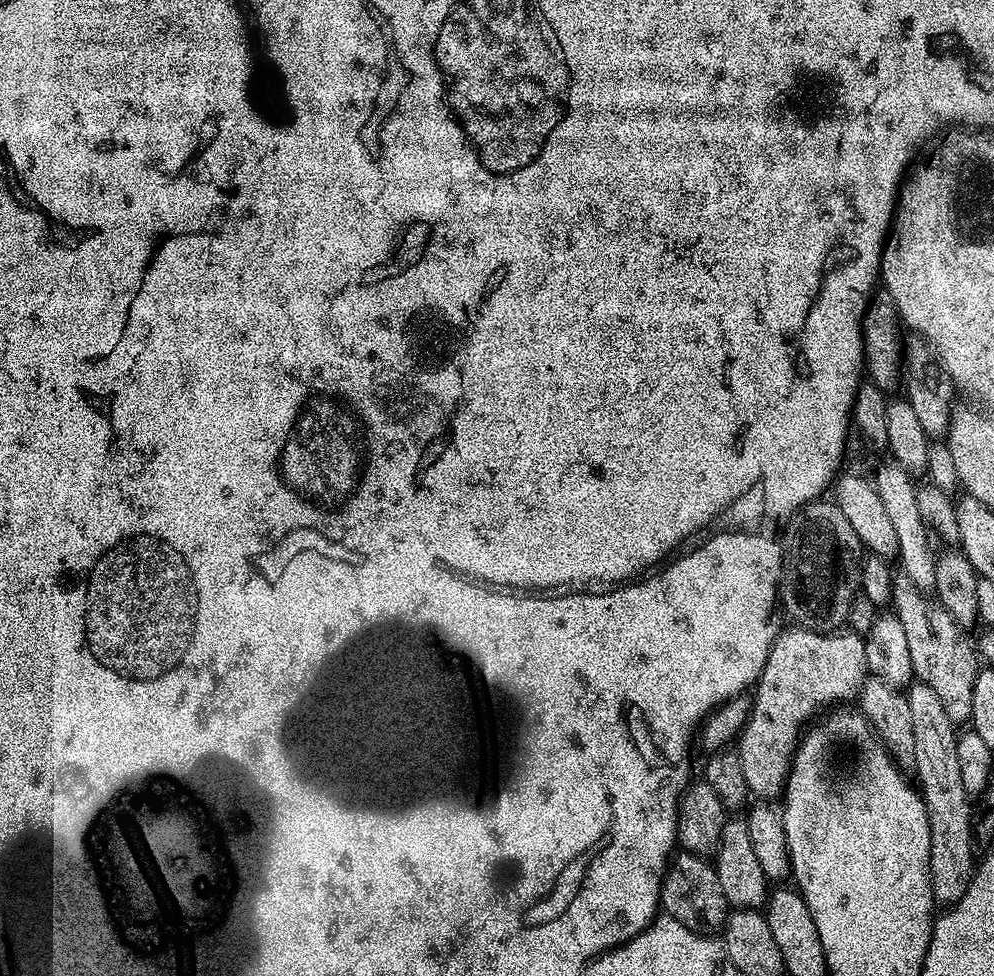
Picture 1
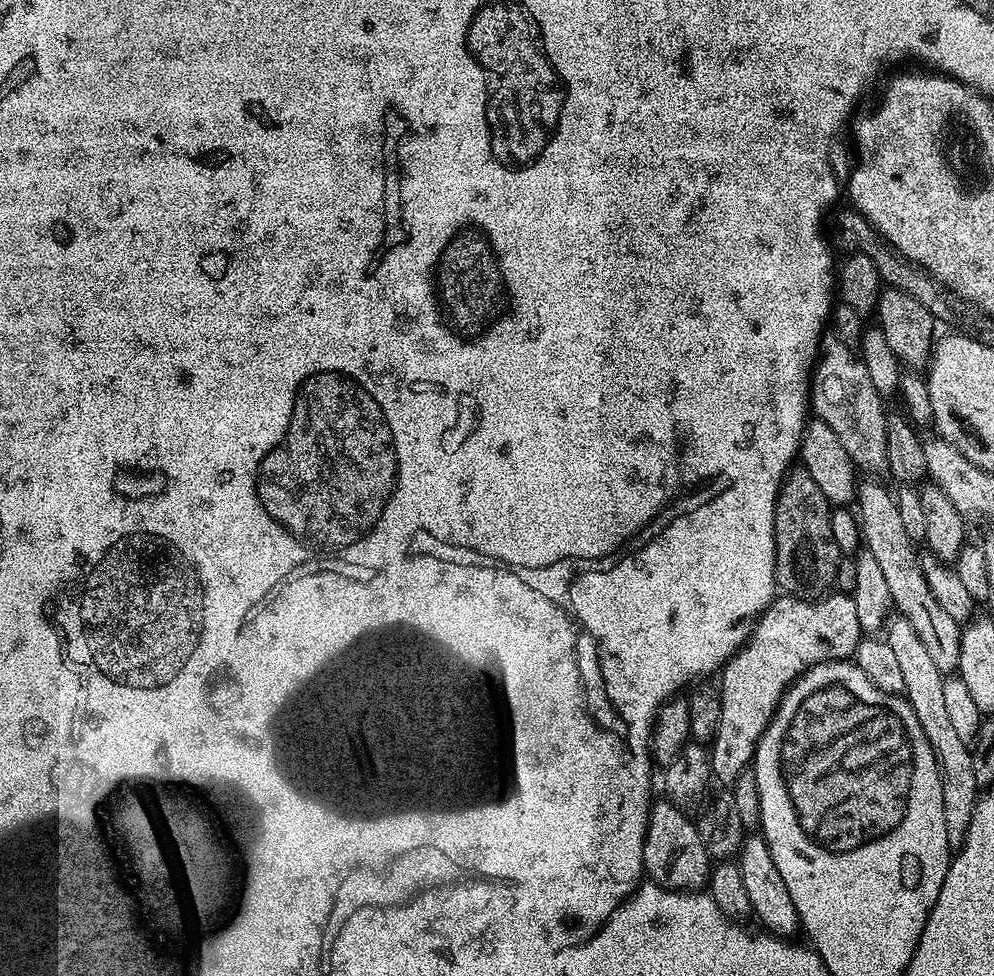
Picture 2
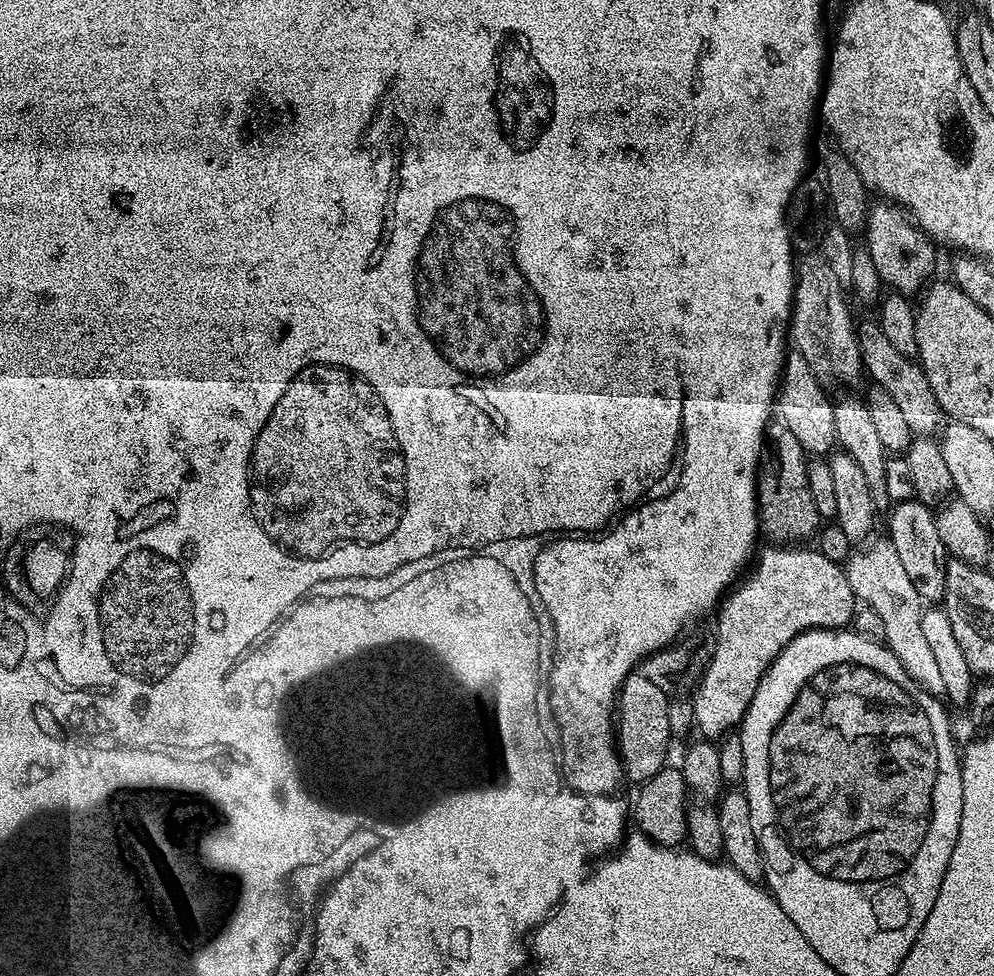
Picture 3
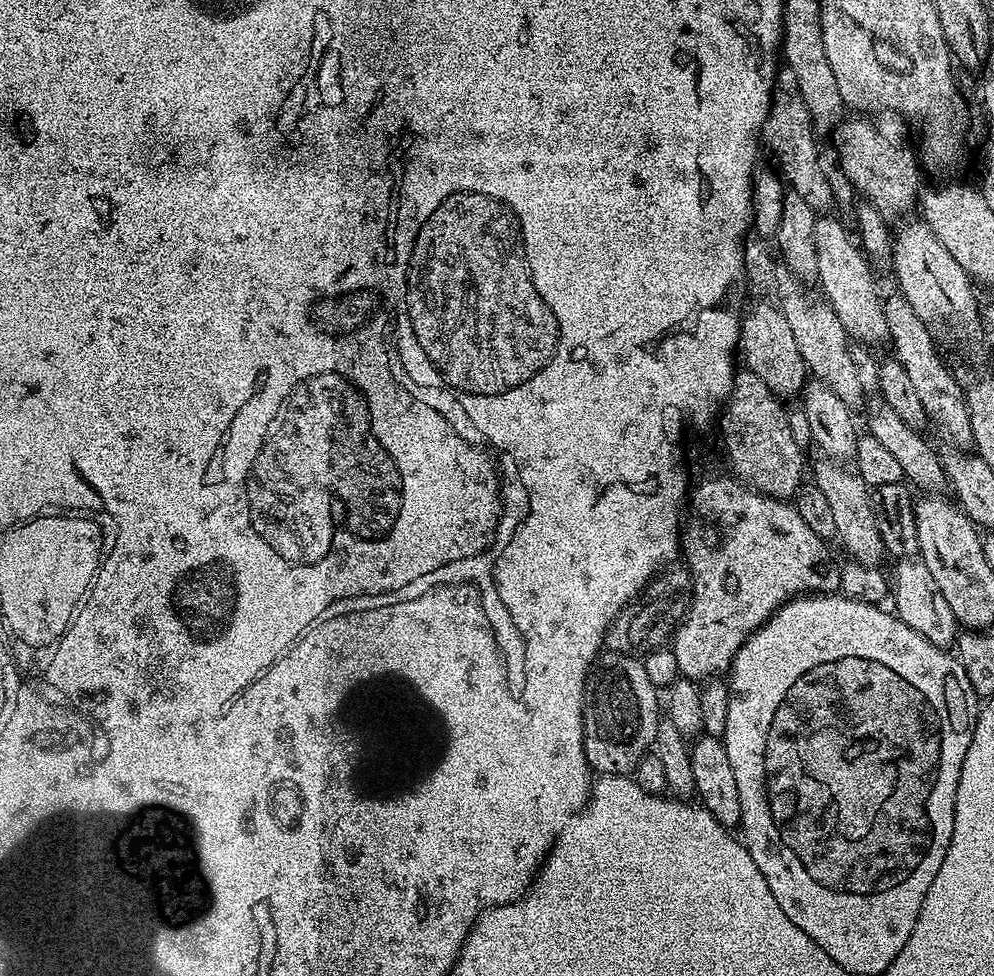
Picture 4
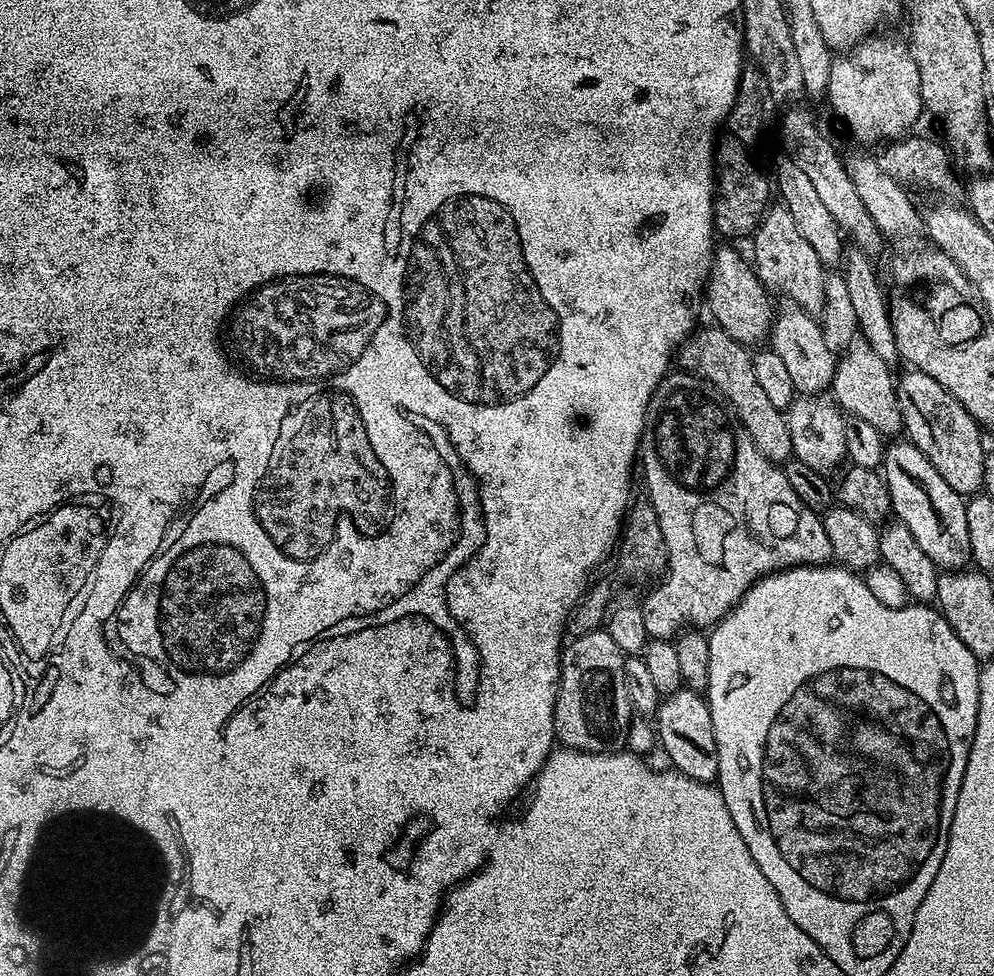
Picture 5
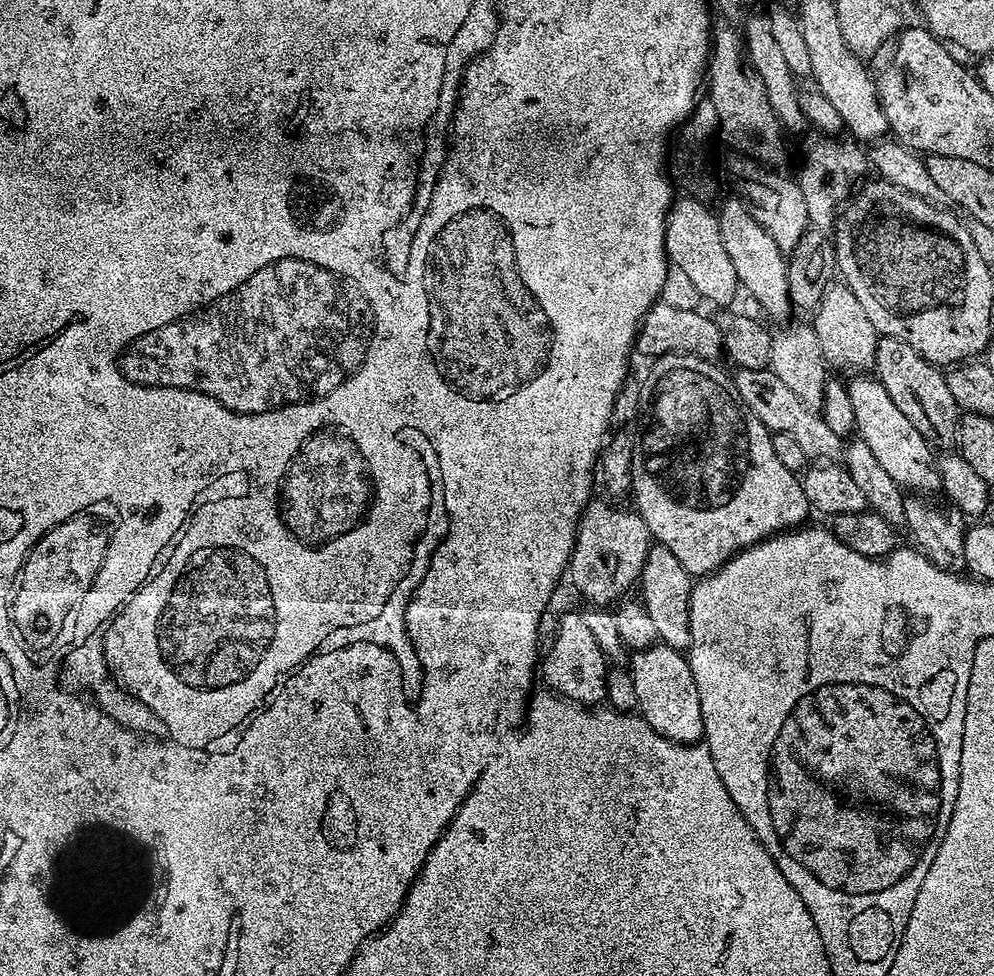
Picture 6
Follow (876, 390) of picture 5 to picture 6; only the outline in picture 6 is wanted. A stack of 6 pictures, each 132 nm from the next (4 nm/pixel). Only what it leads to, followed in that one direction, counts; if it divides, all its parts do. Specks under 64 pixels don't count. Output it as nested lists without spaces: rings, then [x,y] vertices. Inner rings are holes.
[[[840,282],[833,283],[820,302],[814,317],[818,342],[822,346],[824,362],[829,369],[841,368],[844,372],[852,372],[848,374],[868,374],[875,369],[878,333],[874,330],[874,326],[870,326],[870,318],[866,318],[862,302],[854,298],[848,287]]]

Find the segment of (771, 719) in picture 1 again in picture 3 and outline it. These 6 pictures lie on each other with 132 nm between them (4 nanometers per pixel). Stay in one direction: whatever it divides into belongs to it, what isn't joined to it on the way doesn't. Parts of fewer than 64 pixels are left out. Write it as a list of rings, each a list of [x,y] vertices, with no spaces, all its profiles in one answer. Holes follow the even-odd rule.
[[[812,546],[768,547],[772,548],[759,549],[751,565],[752,573],[751,568],[747,573],[748,580],[741,579],[718,605],[720,617],[716,620],[714,654],[712,660],[702,669],[700,677],[704,677],[696,688],[696,697],[691,697],[690,700],[696,719],[695,731],[705,740],[719,741],[743,721],[754,698],[754,690],[758,690],[765,670],[775,662],[781,650],[795,636],[801,636],[813,628],[843,629],[853,623],[856,615],[858,601],[852,593],[847,571],[841,565],[826,558]]]

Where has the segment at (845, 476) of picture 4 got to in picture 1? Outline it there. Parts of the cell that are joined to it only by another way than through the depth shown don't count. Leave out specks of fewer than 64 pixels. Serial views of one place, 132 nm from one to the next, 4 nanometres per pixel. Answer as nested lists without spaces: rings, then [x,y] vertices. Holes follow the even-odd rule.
[[[916,682],[907,689],[906,695],[910,702],[910,718],[914,725],[914,771],[917,776],[915,779],[918,781],[930,818],[932,898],[937,905],[951,906],[960,901],[962,894],[966,894],[966,890],[972,884],[974,849],[970,822],[973,801],[966,794],[966,786],[962,786],[962,770],[958,767],[956,749],[958,732],[952,720],[946,718],[946,710],[942,710],[938,694],[934,694],[930,686]]]

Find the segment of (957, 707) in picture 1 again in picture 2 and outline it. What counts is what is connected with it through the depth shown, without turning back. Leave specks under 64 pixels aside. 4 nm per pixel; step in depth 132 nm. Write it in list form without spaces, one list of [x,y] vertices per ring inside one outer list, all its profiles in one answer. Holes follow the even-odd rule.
[[[864,479],[857,483],[854,508],[858,513],[860,534],[866,545],[866,551],[874,554],[874,559],[878,561],[878,567],[882,569],[882,574],[886,578],[886,586],[890,586],[890,594],[895,609],[899,615],[906,617],[910,626],[914,626],[914,634],[918,634],[918,638],[922,638],[922,646],[926,646],[926,651],[930,654],[934,666],[938,666],[938,670],[945,674],[955,673],[960,666],[961,625],[956,624],[955,620],[942,610],[938,604],[938,599],[934,598],[934,594],[930,592],[930,586],[927,585],[926,578],[923,576],[923,570],[920,569],[921,557],[918,553],[916,554],[917,545],[910,538],[910,534],[906,534],[902,517],[898,515],[898,506],[893,491],[890,488],[888,490],[886,485],[879,484],[876,481],[879,479]]]

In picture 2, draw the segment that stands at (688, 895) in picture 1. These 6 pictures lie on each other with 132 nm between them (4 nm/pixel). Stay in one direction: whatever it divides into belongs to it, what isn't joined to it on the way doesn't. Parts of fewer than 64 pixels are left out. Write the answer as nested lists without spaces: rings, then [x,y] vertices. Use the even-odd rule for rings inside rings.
[[[667,798],[657,799],[648,809],[648,830],[642,846],[644,876],[651,883],[663,884],[674,892],[700,890],[707,885],[714,867],[702,842],[697,821],[685,809]]]

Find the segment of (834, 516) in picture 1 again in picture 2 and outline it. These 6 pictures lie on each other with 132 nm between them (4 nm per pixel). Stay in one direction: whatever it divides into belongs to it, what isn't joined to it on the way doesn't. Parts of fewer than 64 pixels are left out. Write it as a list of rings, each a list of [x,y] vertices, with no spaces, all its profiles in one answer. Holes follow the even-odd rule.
[[[789,471],[780,486],[774,510],[776,587],[781,593],[797,598],[819,598],[835,585],[842,555],[831,534],[832,511],[828,499],[808,472]]]

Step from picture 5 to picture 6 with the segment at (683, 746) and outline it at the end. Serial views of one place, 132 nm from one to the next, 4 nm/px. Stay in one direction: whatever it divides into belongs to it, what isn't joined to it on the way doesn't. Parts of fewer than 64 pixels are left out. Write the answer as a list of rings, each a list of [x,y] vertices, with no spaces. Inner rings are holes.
[[[657,642],[641,652],[632,652],[630,671],[634,682],[634,694],[638,694],[638,712],[662,738],[674,741],[675,744],[699,744],[704,739],[704,723],[702,722],[702,698],[698,698],[698,682],[694,682],[694,674],[688,665],[687,655],[678,649]]]

